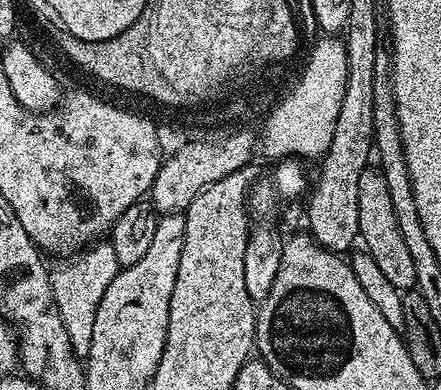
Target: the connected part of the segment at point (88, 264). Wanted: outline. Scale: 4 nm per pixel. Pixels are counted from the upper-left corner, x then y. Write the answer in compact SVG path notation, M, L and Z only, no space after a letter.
M97 245L95 248L84 248L71 256L65 257L55 267L51 267L52 291L58 304L58 312L62 316L62 324L66 324L66 336L70 336L70 344L77 358L87 359L94 333L95 312L99 301L122 267L118 264L118 256L107 246Z

